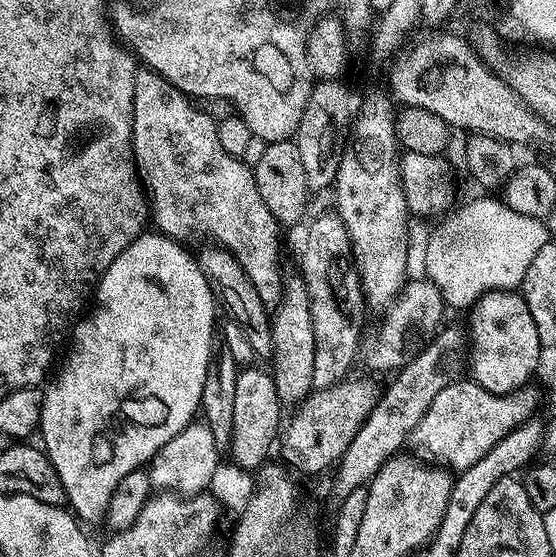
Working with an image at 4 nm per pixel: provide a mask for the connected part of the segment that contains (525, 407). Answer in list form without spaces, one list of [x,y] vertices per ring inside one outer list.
[[[456,381],[441,389],[441,393],[433,397],[433,405],[429,405],[425,417],[413,432],[414,438],[419,438],[420,445],[432,455],[432,460],[446,465],[455,473],[481,461],[489,449],[497,446],[514,427],[532,418],[539,407],[539,391],[535,385],[519,387],[507,395],[498,395],[481,389],[481,385],[474,381],[466,382]]]

